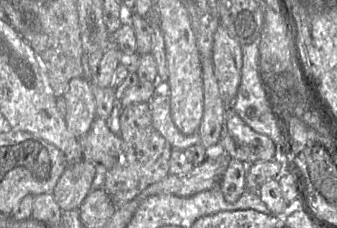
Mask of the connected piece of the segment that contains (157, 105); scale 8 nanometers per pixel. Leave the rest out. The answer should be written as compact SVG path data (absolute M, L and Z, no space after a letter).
M166 90L156 93L150 101L153 127L171 144L173 148L185 150L200 143L198 132L192 135L182 134L175 126L170 112L170 98Z

